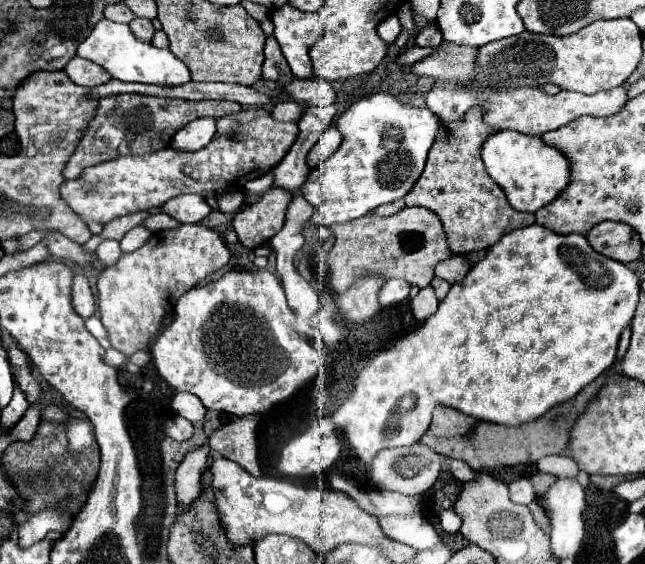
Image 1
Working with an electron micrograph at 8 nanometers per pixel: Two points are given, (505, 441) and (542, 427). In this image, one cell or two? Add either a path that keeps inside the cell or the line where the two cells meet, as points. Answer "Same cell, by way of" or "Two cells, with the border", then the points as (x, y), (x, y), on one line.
Same cell, by way of (523, 435)

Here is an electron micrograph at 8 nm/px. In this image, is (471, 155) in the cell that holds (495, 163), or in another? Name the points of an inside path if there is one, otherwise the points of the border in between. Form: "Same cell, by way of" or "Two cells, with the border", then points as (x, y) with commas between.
Two cells, with the border (498, 131), (496, 134), (489, 136), (483, 144), (481, 156), (485, 163), (485, 168), (489, 176), (501, 186), (509, 204), (515, 210), (535, 214)

